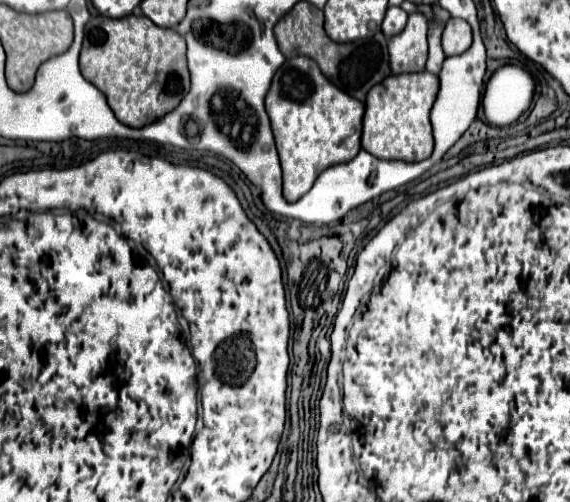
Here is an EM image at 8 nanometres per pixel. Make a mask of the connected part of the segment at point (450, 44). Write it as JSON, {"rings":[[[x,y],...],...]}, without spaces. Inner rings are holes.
{"rings":[[[449,18],[443,32],[443,50],[447,56],[463,54],[473,44],[471,26],[461,18]]]}

